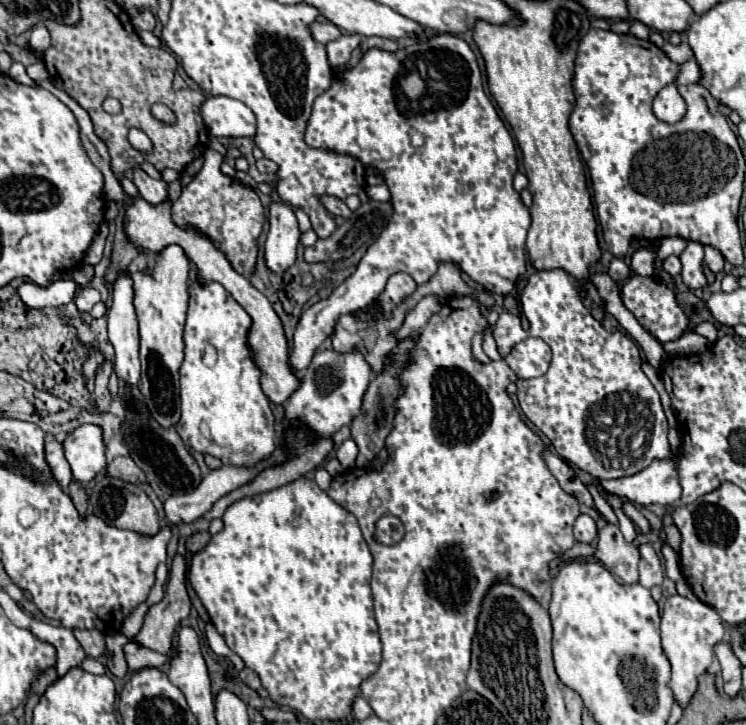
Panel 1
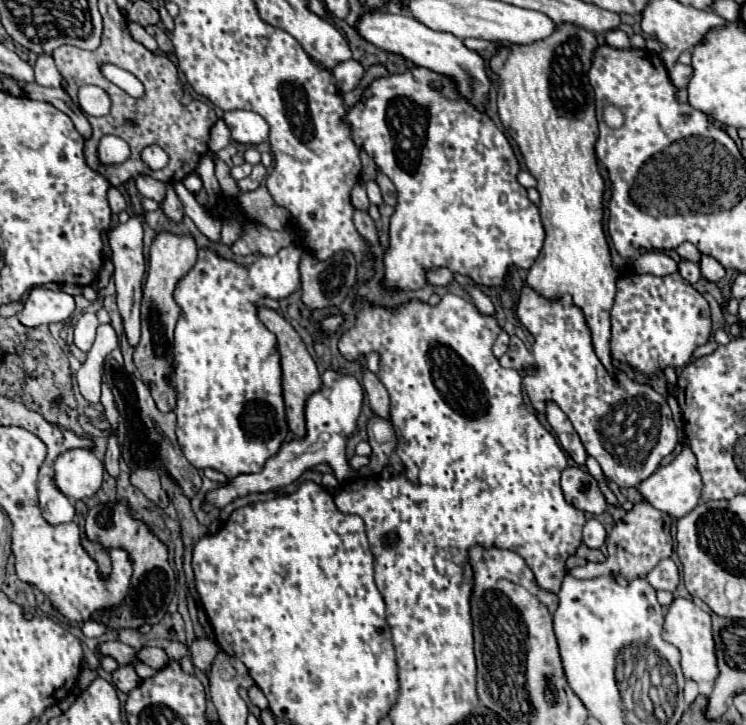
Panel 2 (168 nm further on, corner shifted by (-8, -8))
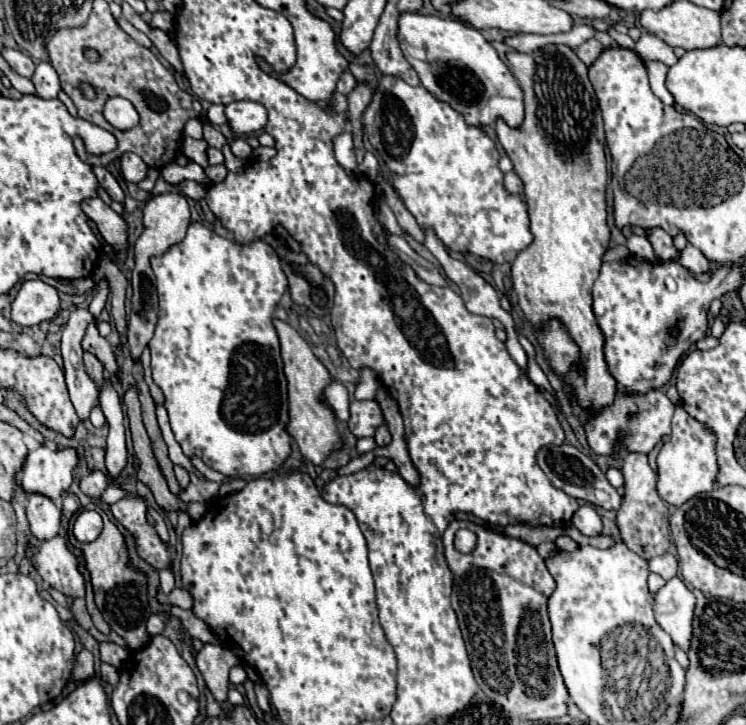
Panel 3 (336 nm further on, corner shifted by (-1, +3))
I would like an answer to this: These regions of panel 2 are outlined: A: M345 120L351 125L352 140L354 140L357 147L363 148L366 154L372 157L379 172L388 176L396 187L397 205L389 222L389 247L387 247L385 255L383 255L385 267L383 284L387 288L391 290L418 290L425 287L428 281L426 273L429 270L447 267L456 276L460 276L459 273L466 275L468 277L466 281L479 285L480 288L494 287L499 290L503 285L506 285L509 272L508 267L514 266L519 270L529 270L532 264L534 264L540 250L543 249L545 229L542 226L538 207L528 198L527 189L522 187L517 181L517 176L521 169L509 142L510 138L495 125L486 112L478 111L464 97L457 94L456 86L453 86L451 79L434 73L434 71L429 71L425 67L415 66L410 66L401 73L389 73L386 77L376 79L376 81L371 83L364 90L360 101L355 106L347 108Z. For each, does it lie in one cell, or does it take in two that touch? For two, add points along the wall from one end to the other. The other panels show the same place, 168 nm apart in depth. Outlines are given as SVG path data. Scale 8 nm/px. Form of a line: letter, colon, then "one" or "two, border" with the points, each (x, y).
A: one

